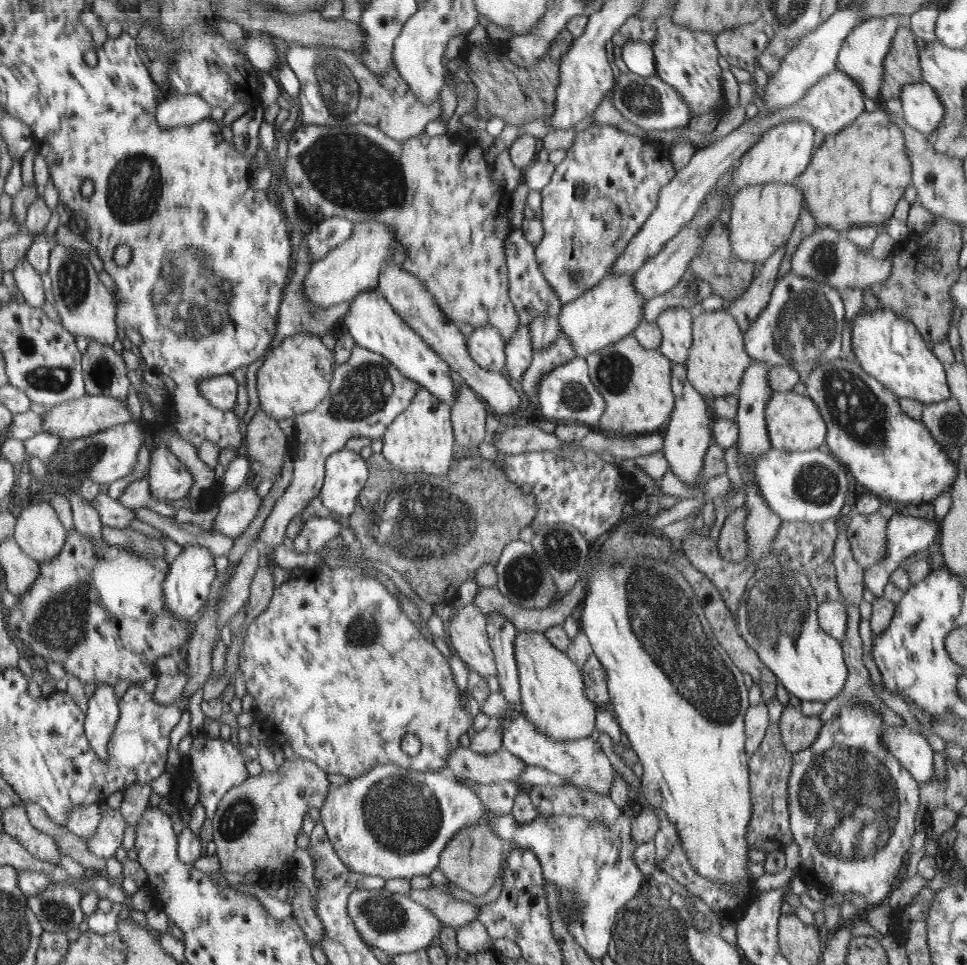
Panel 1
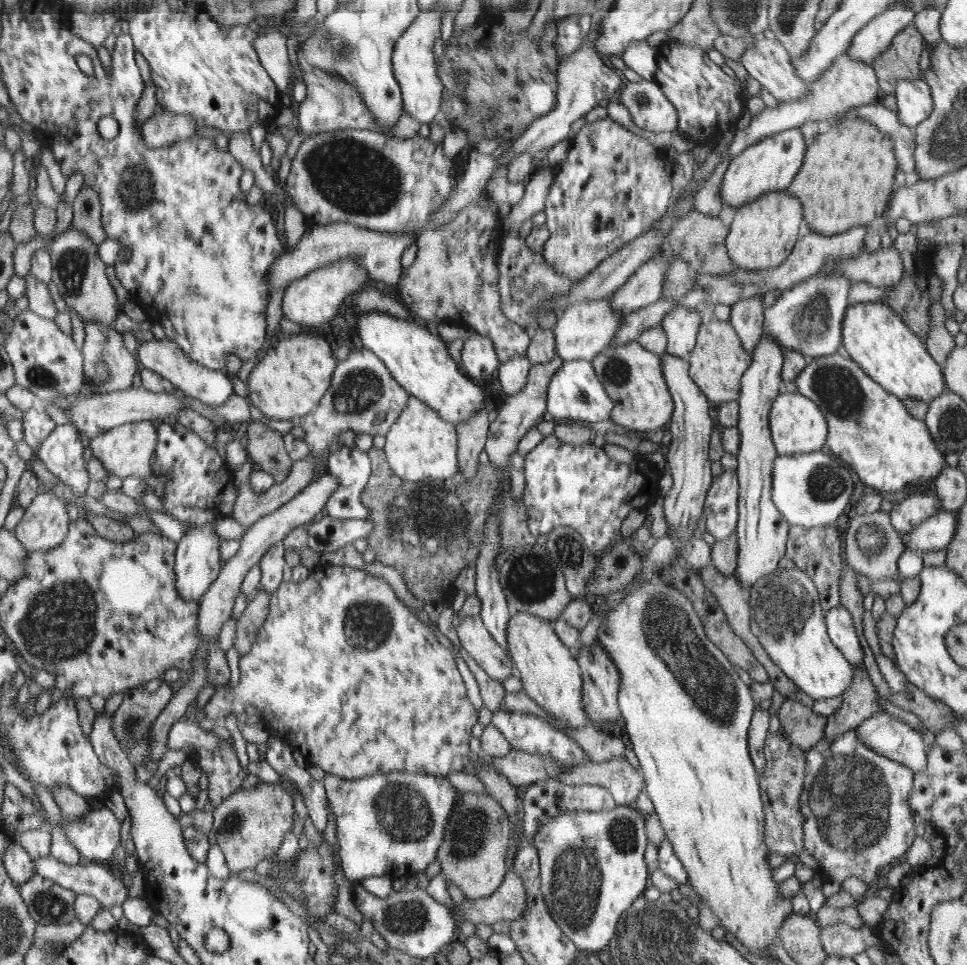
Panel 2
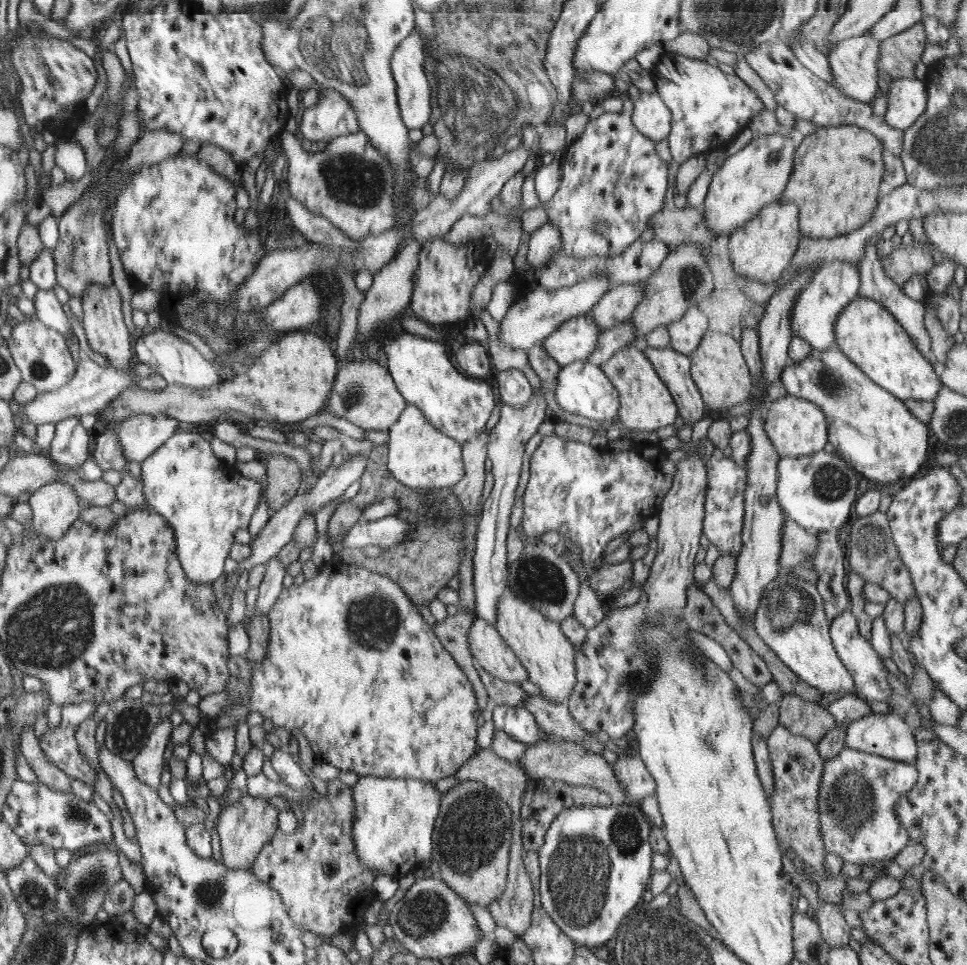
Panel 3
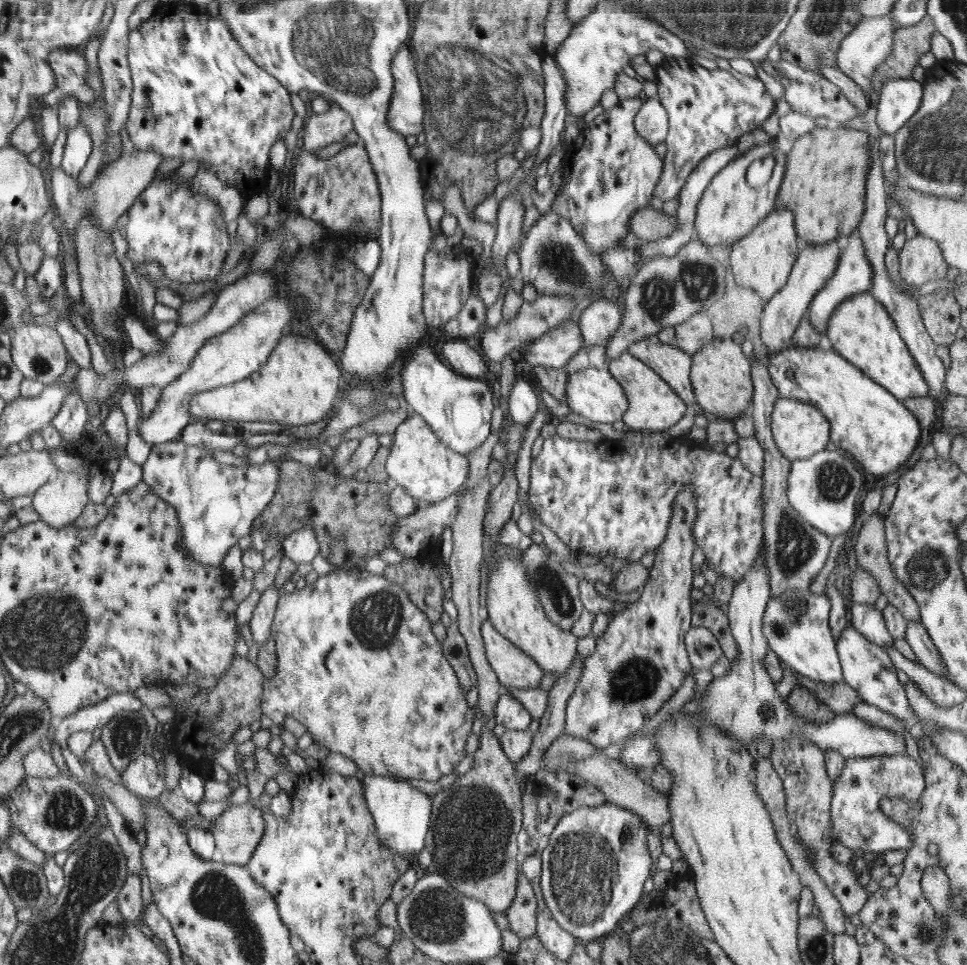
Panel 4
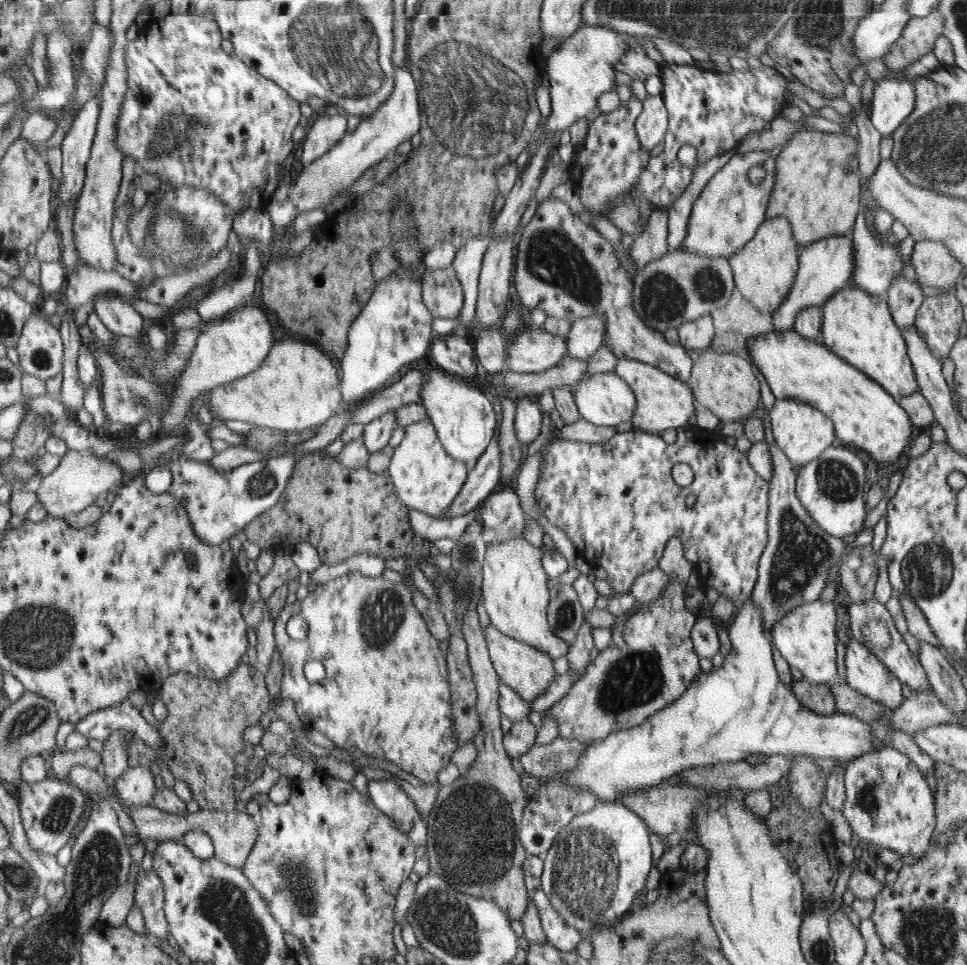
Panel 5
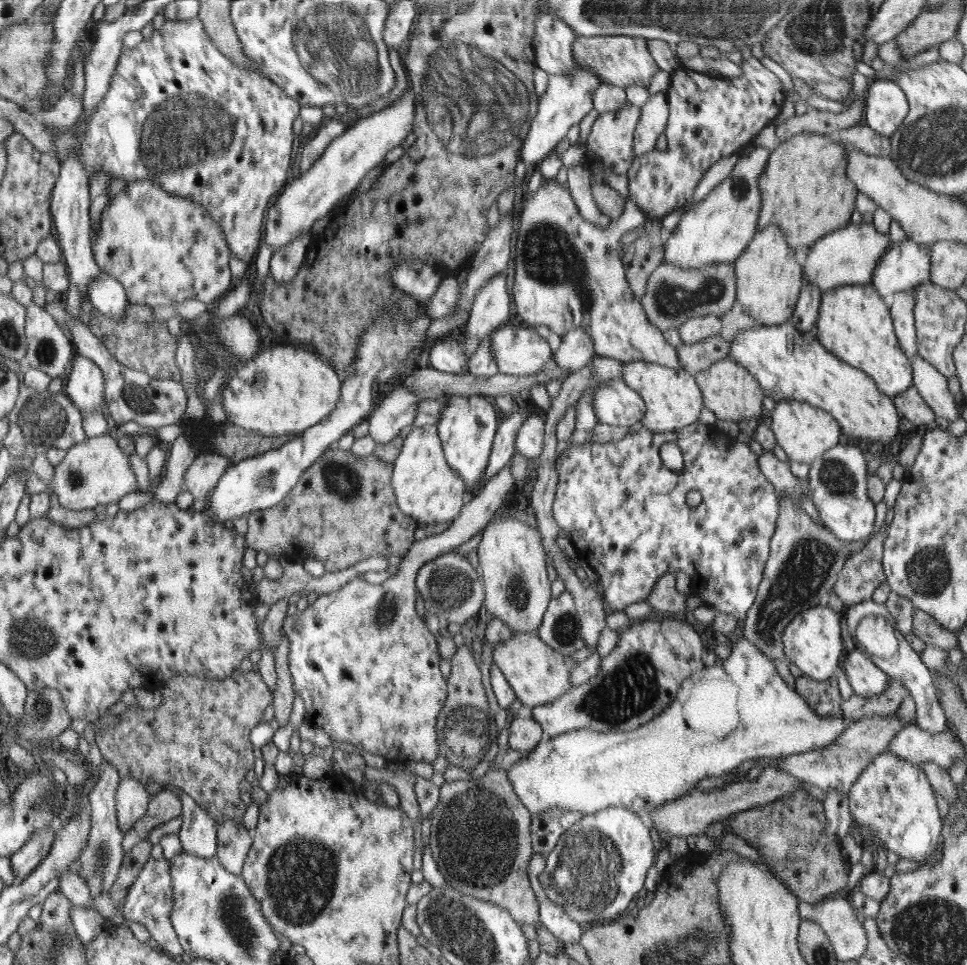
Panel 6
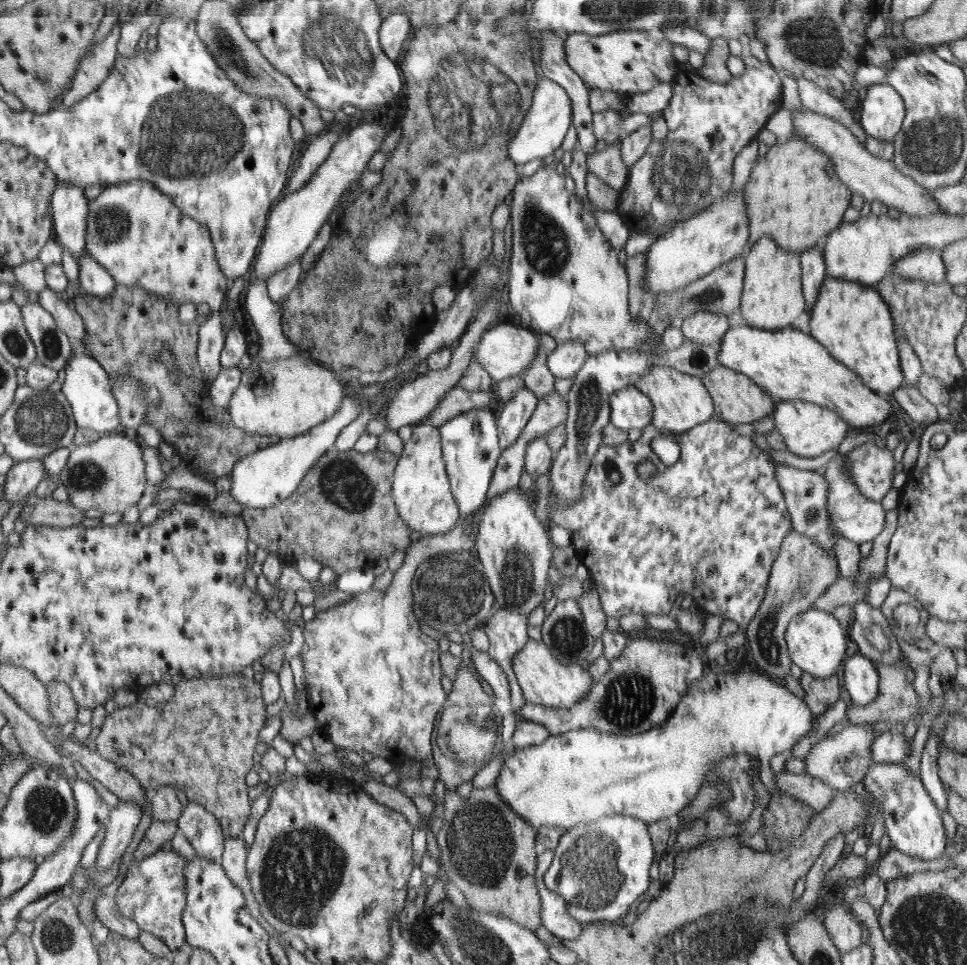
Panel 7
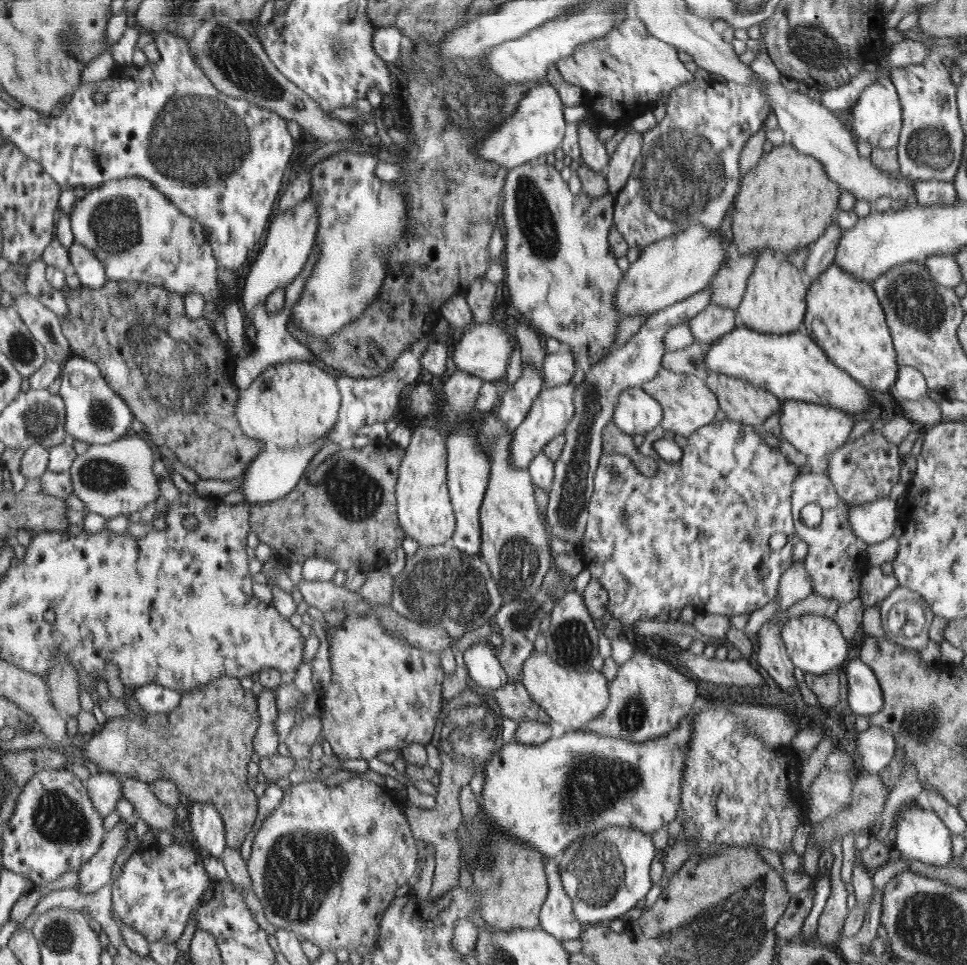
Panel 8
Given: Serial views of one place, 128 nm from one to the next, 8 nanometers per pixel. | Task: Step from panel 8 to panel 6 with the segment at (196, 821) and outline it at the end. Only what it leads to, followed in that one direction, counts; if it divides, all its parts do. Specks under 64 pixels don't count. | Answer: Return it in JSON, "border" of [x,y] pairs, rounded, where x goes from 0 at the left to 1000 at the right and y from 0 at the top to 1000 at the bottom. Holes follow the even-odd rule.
{"border":[[[186,817],[184,828],[188,832],[188,856],[185,869],[192,884],[219,889],[224,885],[224,852],[205,832]]]}

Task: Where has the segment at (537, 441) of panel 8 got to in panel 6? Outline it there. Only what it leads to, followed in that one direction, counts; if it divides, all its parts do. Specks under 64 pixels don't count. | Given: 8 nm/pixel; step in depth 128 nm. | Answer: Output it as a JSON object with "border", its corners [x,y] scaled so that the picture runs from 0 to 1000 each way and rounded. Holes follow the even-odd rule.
{"border":[[[527,481],[517,487],[515,491],[510,493],[509,497],[496,508],[496,512],[490,517],[483,518],[480,526],[475,531],[475,536],[467,540],[464,547],[461,547],[459,551],[455,553],[449,553],[449,555],[443,555],[438,560],[430,561],[424,570],[417,575],[415,583],[411,588],[411,593],[407,597],[401,598],[396,604],[393,605],[383,605],[382,603],[374,601],[373,598],[368,598],[362,603],[359,603],[350,612],[339,615],[339,617],[331,617],[331,619],[321,626],[314,634],[308,634],[306,637],[295,638],[293,642],[293,648],[291,650],[291,656],[295,660],[299,661],[299,693],[303,703],[303,714],[306,719],[312,721],[315,732],[316,748],[327,750],[331,754],[335,755],[335,759],[341,763],[342,768],[358,769],[360,771],[366,772],[369,775],[374,775],[374,777],[381,777],[381,779],[392,781],[398,787],[419,787],[427,788],[428,790],[449,790],[449,788],[454,785],[454,774],[451,771],[451,742],[455,740],[456,734],[459,732],[461,725],[461,707],[457,703],[457,696],[455,696],[455,678],[453,678],[453,669],[451,669],[451,662],[447,659],[447,655],[443,655],[443,651],[436,647],[436,642],[432,640],[430,636],[430,630],[428,630],[428,624],[430,624],[430,609],[428,609],[428,604],[434,591],[442,582],[453,578],[459,573],[468,572],[474,566],[488,560],[492,553],[494,553],[502,544],[505,544],[507,540],[511,539],[513,531],[518,528],[527,518],[527,510],[532,506],[532,493],[527,489]]]}

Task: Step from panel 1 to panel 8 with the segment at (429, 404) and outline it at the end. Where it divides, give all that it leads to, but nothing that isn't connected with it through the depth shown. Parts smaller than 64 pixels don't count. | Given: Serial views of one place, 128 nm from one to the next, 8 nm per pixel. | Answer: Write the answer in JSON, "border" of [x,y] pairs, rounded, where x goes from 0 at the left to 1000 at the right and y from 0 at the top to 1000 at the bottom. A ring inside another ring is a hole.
{"border":[[[434,437],[428,442],[421,473],[413,486],[408,514],[412,519],[414,546],[434,566],[453,566],[471,553],[473,539],[462,506],[462,462],[449,439]]]}

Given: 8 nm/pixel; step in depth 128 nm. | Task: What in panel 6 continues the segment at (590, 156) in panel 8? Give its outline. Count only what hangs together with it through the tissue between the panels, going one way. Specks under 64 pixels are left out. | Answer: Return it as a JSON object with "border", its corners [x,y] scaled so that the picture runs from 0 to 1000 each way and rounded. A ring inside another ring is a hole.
{"border":[[[565,8],[558,16],[554,23],[554,66],[567,78],[590,77],[596,67],[593,52],[596,33]]]}

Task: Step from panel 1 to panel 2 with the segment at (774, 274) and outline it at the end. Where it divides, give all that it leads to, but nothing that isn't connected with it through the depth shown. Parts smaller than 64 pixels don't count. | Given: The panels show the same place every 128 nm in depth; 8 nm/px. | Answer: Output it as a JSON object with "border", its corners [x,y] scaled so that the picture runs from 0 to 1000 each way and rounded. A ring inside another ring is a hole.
{"border":[[[785,305],[780,309],[763,311],[756,316],[755,334],[760,339],[764,351],[768,352],[768,360],[772,365],[779,365],[782,358],[789,349],[790,340],[790,318],[788,309],[790,305]]]}

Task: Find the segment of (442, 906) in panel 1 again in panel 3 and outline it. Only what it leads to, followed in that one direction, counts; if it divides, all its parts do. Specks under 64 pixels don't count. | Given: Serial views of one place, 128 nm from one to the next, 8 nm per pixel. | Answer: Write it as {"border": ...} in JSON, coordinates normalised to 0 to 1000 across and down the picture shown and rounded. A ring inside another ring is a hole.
{"border":[[[506,775],[497,776],[496,779],[492,780],[492,783],[489,783],[488,788],[484,788],[484,792],[479,792],[479,794],[469,801],[469,805],[475,806],[477,809],[489,808],[499,810],[505,817],[515,821],[516,825],[524,830],[531,839],[532,869],[528,875],[527,906],[525,907],[524,919],[515,932],[510,933],[509,937],[503,940],[506,941],[515,960],[525,962],[532,969],[542,969],[549,956],[551,933],[554,927],[541,892],[542,883],[539,869],[539,850],[537,847],[539,842],[539,829],[543,822],[543,815],[546,811],[545,800],[536,790],[524,790],[520,785],[517,785],[509,775]]]}

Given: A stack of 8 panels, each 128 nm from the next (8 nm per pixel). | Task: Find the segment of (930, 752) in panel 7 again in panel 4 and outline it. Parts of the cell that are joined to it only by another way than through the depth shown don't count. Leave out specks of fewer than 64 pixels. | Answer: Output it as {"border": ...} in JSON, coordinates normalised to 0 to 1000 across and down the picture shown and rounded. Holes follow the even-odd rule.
{"border":[[[881,625],[877,630],[880,647],[900,665],[916,676],[919,669],[926,667],[926,661],[918,655],[912,634],[904,627]]]}

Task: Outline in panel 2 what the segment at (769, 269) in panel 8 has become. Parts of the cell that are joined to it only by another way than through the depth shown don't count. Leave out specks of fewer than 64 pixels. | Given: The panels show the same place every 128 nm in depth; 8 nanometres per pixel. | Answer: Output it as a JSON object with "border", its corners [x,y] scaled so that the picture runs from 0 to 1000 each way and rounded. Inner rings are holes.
{"border":[[[814,196],[794,199],[782,207],[777,207],[774,211],[769,211],[761,218],[750,247],[755,270],[763,279],[778,280],[780,283],[806,277],[817,265],[825,249],[829,227],[828,209],[815,201]]]}

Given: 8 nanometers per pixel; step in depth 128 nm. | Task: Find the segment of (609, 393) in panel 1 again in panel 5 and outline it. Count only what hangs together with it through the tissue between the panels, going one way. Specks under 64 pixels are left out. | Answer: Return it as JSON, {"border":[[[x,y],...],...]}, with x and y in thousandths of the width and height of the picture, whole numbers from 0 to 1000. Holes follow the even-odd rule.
{"border":[[[640,372],[637,376],[637,388],[644,391],[657,405],[660,412],[660,421],[651,437],[662,447],[686,448],[691,444],[705,442],[711,437],[711,433],[718,429],[718,410],[713,397],[696,391],[666,374]]]}

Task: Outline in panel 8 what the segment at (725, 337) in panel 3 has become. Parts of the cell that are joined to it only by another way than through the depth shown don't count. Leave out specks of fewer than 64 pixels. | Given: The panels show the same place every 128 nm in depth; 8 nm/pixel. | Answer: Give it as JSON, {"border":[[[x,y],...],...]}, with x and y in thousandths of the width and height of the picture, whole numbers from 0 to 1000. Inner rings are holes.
{"border":[[[733,384],[730,397],[744,410],[745,421],[755,435],[787,441],[796,429],[808,425],[804,410],[772,394]]]}

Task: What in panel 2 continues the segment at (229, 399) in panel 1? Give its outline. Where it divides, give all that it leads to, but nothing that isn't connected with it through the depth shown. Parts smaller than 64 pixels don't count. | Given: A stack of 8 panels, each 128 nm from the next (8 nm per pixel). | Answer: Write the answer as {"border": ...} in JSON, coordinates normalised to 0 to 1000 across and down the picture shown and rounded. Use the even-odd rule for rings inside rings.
{"border":[[[176,351],[148,353],[144,355],[142,362],[143,369],[141,369],[141,372],[146,381],[162,385],[165,390],[175,394],[182,403],[187,403],[191,408],[205,412],[215,421],[228,421],[238,412],[239,408],[242,408],[242,399],[233,383],[219,383],[214,379],[205,377],[193,365],[185,360],[185,356]]]}

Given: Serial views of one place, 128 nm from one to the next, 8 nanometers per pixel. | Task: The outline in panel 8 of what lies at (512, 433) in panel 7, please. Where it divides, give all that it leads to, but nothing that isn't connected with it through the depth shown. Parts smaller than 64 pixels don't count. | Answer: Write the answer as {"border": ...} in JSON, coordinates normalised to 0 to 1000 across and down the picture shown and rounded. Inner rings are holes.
{"border":[[[546,376],[541,379],[540,390],[531,399],[525,399],[523,406],[517,411],[514,427],[527,448],[545,433],[550,418],[558,408],[560,393],[557,383]]]}

